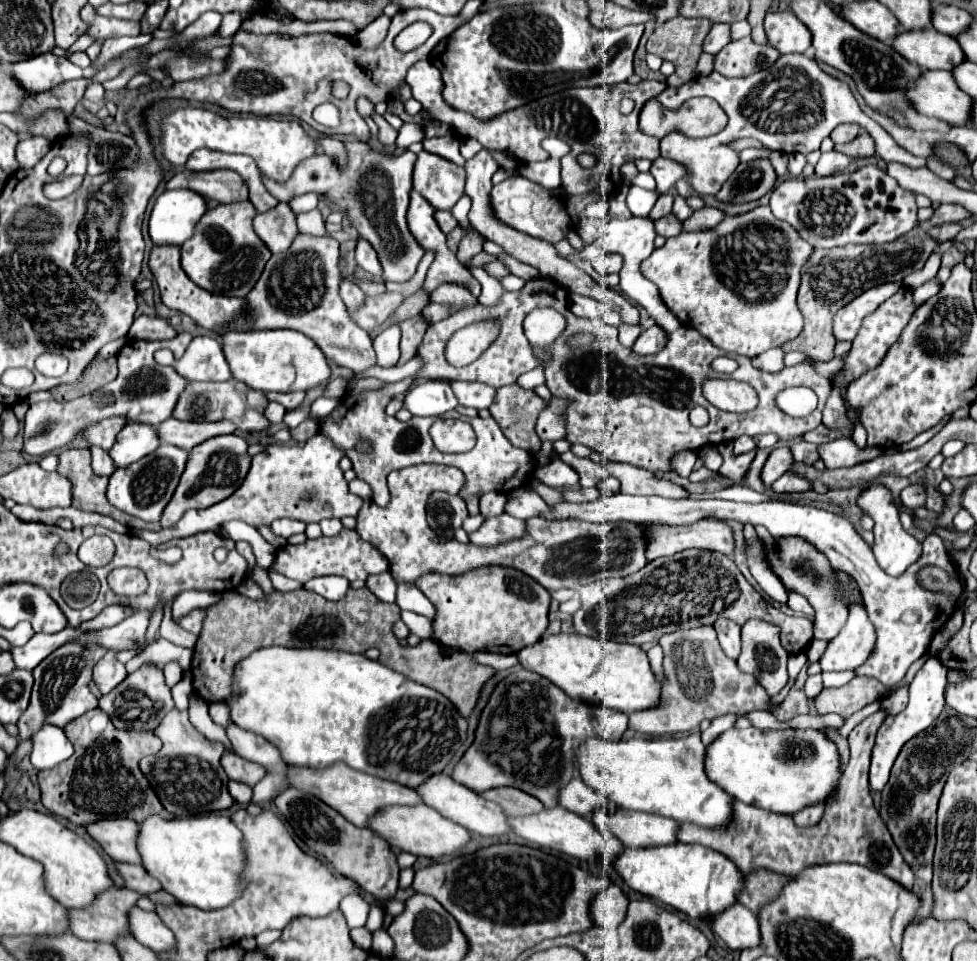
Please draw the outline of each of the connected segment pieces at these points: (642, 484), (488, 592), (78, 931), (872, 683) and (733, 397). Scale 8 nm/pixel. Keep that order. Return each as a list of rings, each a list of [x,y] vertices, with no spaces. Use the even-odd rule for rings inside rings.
[[[606,461],[604,467],[610,471],[610,475],[620,479],[622,493],[660,495],[660,497],[668,497],[668,499],[688,499],[688,495],[690,495],[682,485],[672,483],[668,479],[658,479],[652,471],[636,467],[636,465]]]
[[[480,567],[472,571],[472,575],[458,575],[458,579],[450,579],[448,575],[424,575],[418,581],[418,589],[438,611],[434,619],[434,639],[466,653],[516,653],[540,641],[548,627],[550,593],[514,569]]]
[[[116,887],[114,891],[102,895],[90,911],[70,911],[72,933],[86,941],[116,945],[120,937],[132,935],[128,915],[140,897],[140,893],[128,887]]]
[[[854,677],[850,683],[838,689],[822,689],[816,697],[816,709],[820,715],[838,713],[842,717],[850,717],[860,711],[864,705],[882,699],[884,689],[874,677]]]
[[[708,379],[704,387],[706,399],[722,411],[744,413],[758,405],[756,391],[750,385],[733,379]]]

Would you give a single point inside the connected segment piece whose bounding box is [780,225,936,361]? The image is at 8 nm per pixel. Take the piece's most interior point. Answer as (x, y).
(856, 267)

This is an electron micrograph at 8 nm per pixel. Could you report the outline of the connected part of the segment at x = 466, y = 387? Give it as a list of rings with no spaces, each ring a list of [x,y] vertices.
[[[454,381],[454,395],[458,395],[460,405],[474,407],[474,409],[488,409],[496,399],[496,389],[488,387],[486,383],[464,383]]]

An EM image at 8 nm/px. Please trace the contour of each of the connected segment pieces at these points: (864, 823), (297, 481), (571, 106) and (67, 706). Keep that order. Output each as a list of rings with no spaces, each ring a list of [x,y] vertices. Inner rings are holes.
[[[878,709],[874,715],[866,717],[860,725],[852,729],[848,735],[850,743],[850,763],[844,769],[842,783],[838,785],[838,795],[826,803],[826,813],[818,827],[798,829],[788,815],[774,815],[770,811],[762,811],[758,807],[750,807],[746,803],[734,805],[734,827],[726,831],[702,831],[702,827],[690,827],[690,823],[680,823],[678,841],[680,843],[700,843],[714,851],[730,857],[740,871],[756,871],[768,869],[786,877],[796,877],[804,869],[826,863],[858,863],[870,867],[872,871],[884,873],[890,879],[904,883],[906,889],[912,889],[914,873],[908,863],[902,859],[898,847],[892,841],[892,835],[882,821],[878,809],[874,807],[874,799],[868,783],[868,767],[870,753],[874,747],[876,731],[886,719],[886,711]]]
[[[324,433],[308,439],[304,447],[298,443],[272,443],[262,453],[252,457],[252,467],[242,487],[238,487],[238,491],[222,503],[216,503],[208,509],[190,509],[170,529],[160,529],[156,533],[132,529],[132,533],[146,539],[150,545],[160,545],[170,539],[216,531],[232,519],[244,521],[252,527],[260,527],[270,525],[272,521],[282,517],[300,519],[302,523],[320,523],[322,519],[342,519],[348,515],[356,517],[362,507],[362,499],[348,491],[348,481],[344,479],[344,473],[339,467],[344,456],[345,452],[336,447],[334,441]]]
[[[418,61],[414,63],[406,73],[406,83],[412,89],[412,97],[422,103],[424,109],[434,111],[434,117],[438,121],[448,123],[458,137],[476,137],[482,147],[490,147],[496,151],[510,151],[520,161],[530,163],[538,159],[548,159],[550,155],[540,147],[540,141],[548,135],[556,135],[562,141],[570,145],[570,153],[560,159],[562,165],[562,187],[568,195],[588,195],[596,189],[596,179],[612,177],[614,187],[622,183],[620,179],[620,167],[628,161],[636,159],[658,159],[660,157],[660,139],[654,139],[652,135],[646,135],[638,129],[638,113],[642,105],[660,95],[666,89],[666,83],[642,79],[638,85],[622,83],[622,85],[600,85],[600,87],[588,87],[588,89],[566,89],[554,95],[548,95],[546,99],[528,103],[526,107],[518,107],[498,119],[492,119],[492,123],[474,123],[470,115],[464,115],[462,111],[454,111],[450,105],[442,101],[442,79],[440,71],[430,61]],[[628,97],[636,103],[634,111],[630,115],[622,115],[618,111],[620,101]],[[580,153],[592,153],[596,155],[596,165],[592,169],[584,169],[578,165],[576,157]]]
[[[70,643],[66,647],[60,647],[54,651],[54,655],[48,655],[34,671],[34,687],[32,687],[32,699],[28,709],[24,711],[22,719],[18,721],[20,739],[32,737],[42,725],[50,723],[56,727],[64,727],[70,723],[70,719],[80,717],[82,713],[96,709],[98,699],[88,689],[88,683],[92,681],[92,667],[98,663],[98,659],[104,655],[102,647],[82,647],[80,643]]]

